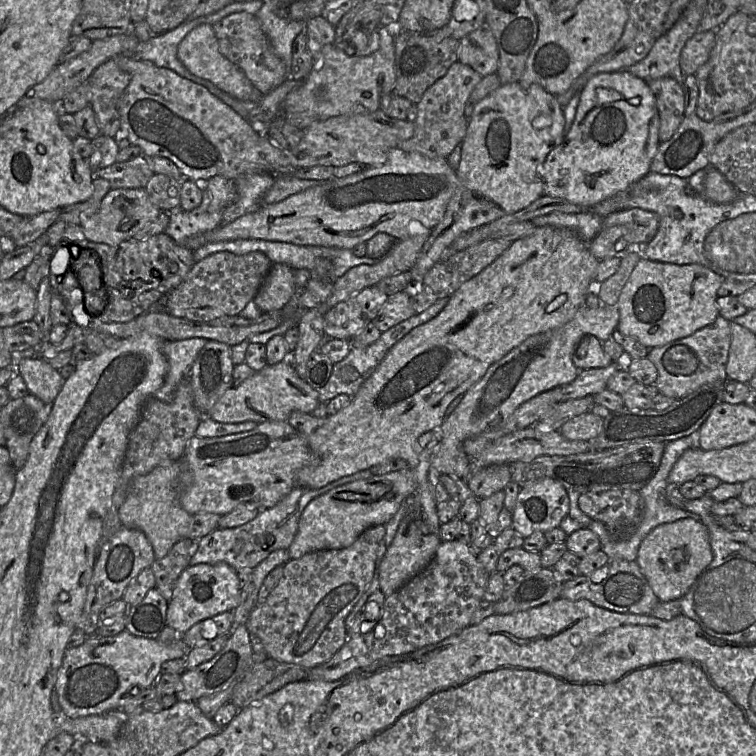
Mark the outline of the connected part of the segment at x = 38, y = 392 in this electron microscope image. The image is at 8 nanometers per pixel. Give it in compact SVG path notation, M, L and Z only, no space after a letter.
M41 357L21 358L15 361L16 373L20 374L30 394L45 403L53 403L65 379Z

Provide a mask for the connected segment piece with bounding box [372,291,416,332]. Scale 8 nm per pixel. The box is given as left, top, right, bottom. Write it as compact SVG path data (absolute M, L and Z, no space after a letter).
M400 291L388 296L373 324L381 331L387 331L415 314L411 291Z

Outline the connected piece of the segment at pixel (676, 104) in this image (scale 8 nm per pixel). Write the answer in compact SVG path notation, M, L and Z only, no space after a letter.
M670 77L645 81L656 99L659 113L659 140L669 140L684 119L685 95L681 84Z

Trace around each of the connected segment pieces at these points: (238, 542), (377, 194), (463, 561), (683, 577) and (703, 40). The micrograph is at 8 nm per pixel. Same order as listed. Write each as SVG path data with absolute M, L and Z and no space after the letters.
M369 469L362 470L349 476L341 477L326 486L318 489L295 486L291 492L275 506L262 509L251 521L235 528L216 528L199 540L199 546L191 558L190 566L197 564L215 565L224 562L233 567L237 572L253 572L253 570L270 553L279 549L288 549L292 544L297 531L300 518L305 507L316 497L341 485L361 479L371 478L373 475Z
M393 148L389 151L387 160L380 166L368 166L365 170L344 178L332 177L323 180L320 185L307 188L281 202L262 205L258 210L247 213L231 223L221 224L214 230L188 239L185 247L194 251L206 243L262 239L302 246L352 249L377 233L387 233L395 240L402 240L416 229L435 228L444 218L447 205L457 185L457 173L449 166L447 159L429 158L420 153Z
M457 540L441 542L429 565L401 589L386 597L381 618L373 630L349 636L337 653L326 663L311 669L306 679L337 681L384 657L414 652L470 626L490 578L477 560L477 552L470 544Z
M685 518L654 528L641 542L637 563L659 602L681 599L713 560L708 528Z
M716 31L697 32L685 44L680 55L680 68L684 76L695 75L708 61L716 43Z

